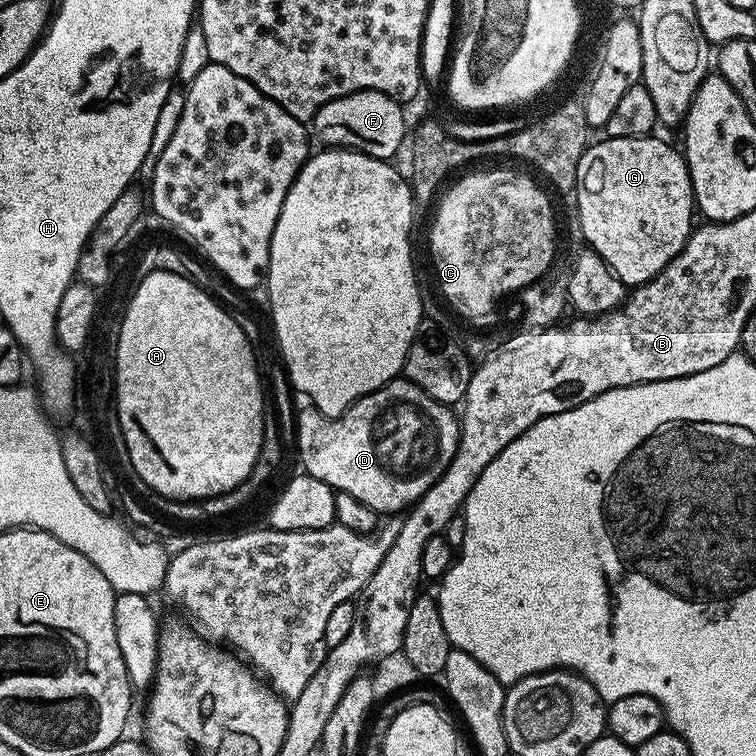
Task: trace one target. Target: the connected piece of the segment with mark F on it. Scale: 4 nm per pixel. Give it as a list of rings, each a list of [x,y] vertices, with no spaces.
[[[362,90],[361,92],[351,92],[350,94],[346,94],[342,98],[334,98],[330,102],[326,102],[325,104],[323,104],[314,114],[314,118],[310,121],[310,128],[314,133],[315,139],[317,136],[317,138],[321,140],[321,145],[327,146],[329,148],[350,148],[354,152],[361,152],[362,154],[373,156],[374,158],[378,158],[379,160],[391,161],[393,159],[392,155],[394,155],[395,152],[403,146],[403,144],[405,147],[406,133],[409,131],[408,124],[406,121],[404,121],[404,112],[400,108],[403,108],[401,101],[390,98],[389,96],[387,96],[386,94],[382,94],[378,90]]]

